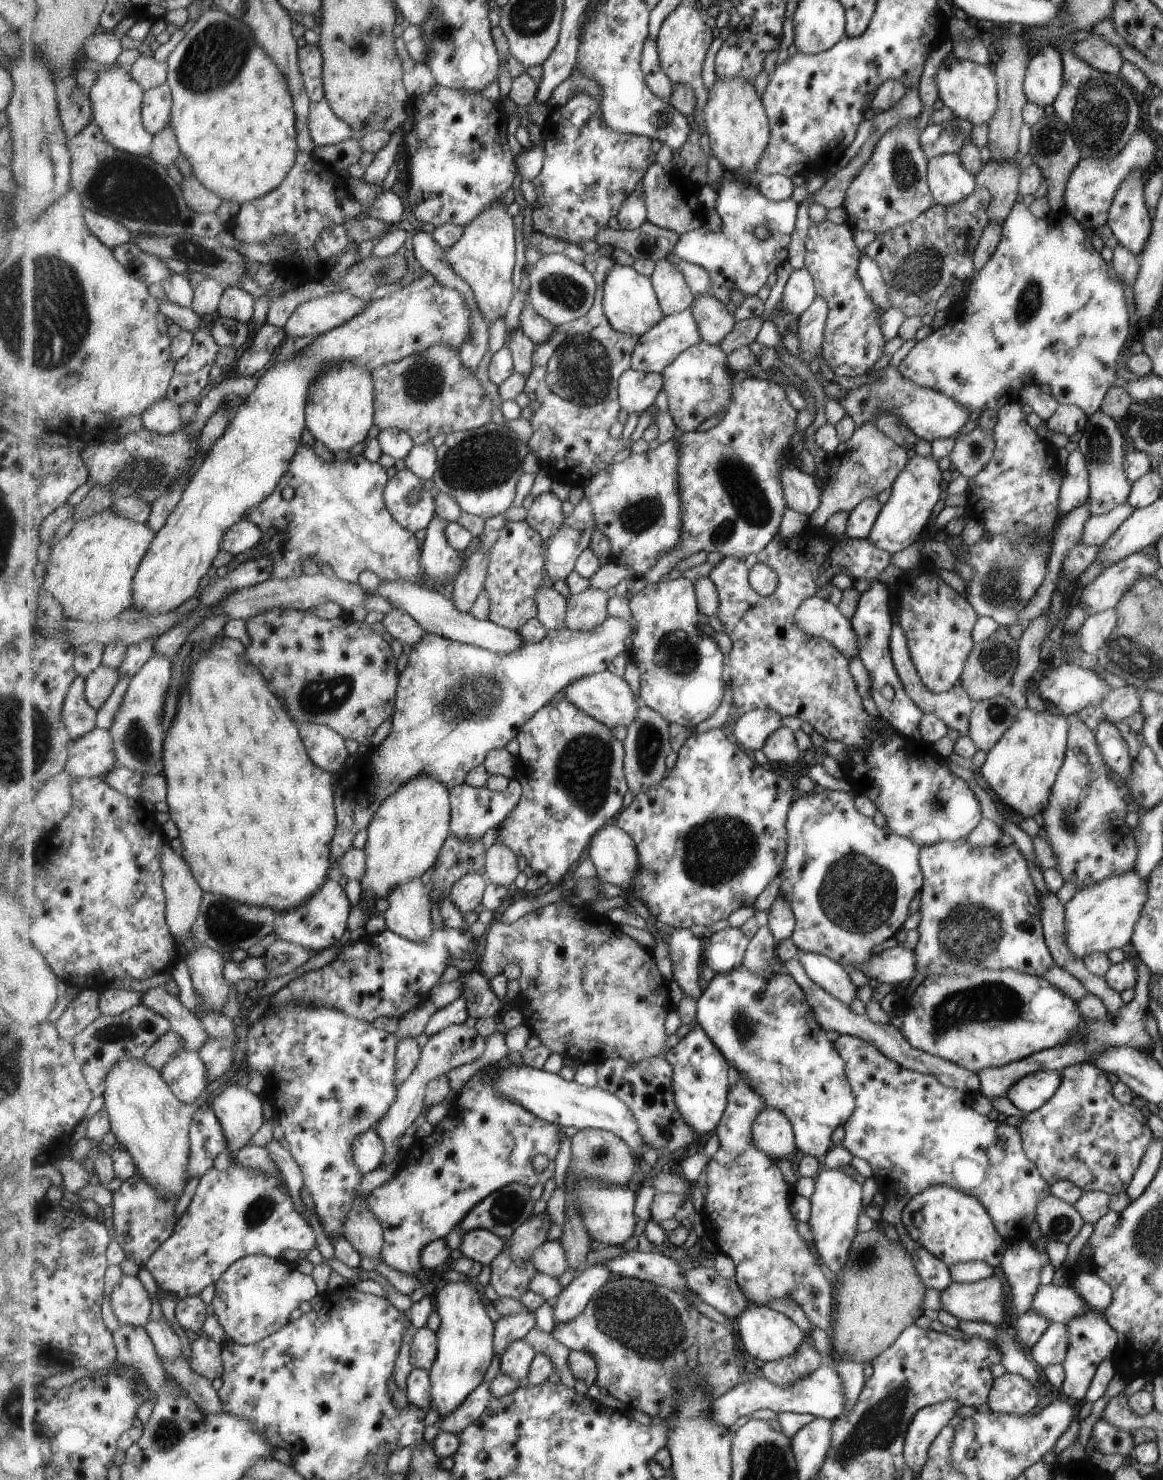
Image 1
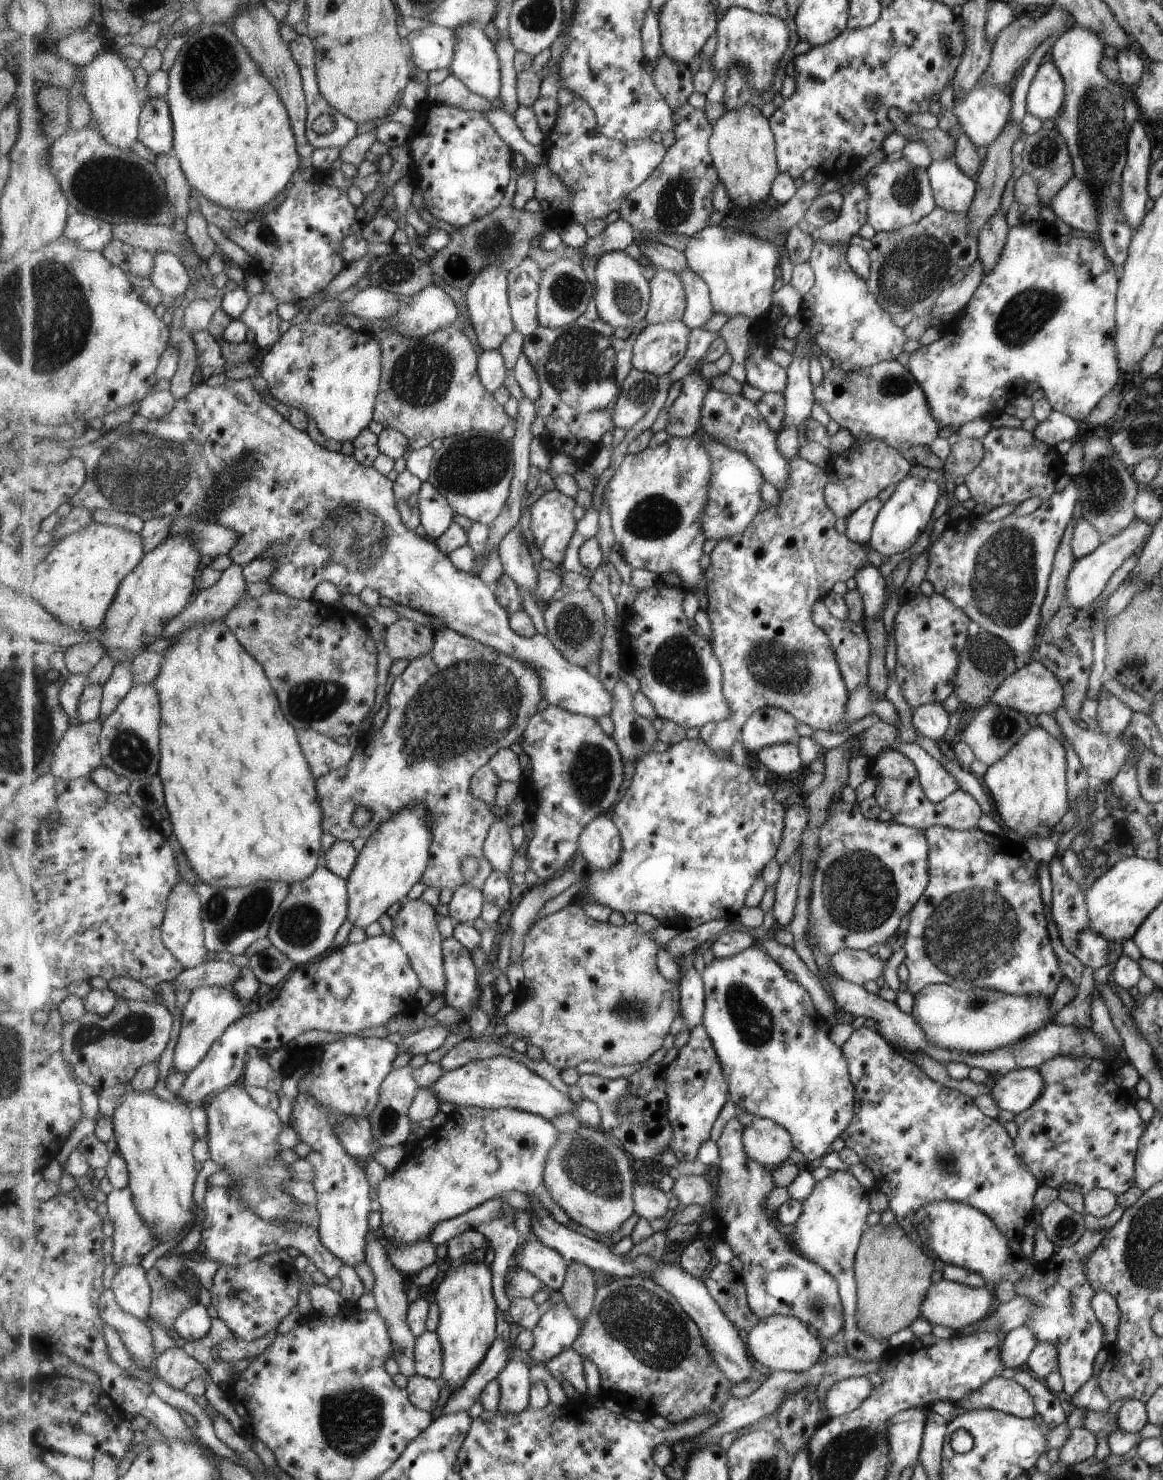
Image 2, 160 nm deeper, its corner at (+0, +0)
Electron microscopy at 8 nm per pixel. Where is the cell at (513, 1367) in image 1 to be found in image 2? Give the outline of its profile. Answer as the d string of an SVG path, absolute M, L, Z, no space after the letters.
M513 1358L498 1376L502 1395L498 1410L502 1413L520 1413L530 1406L532 1389L530 1366Z

